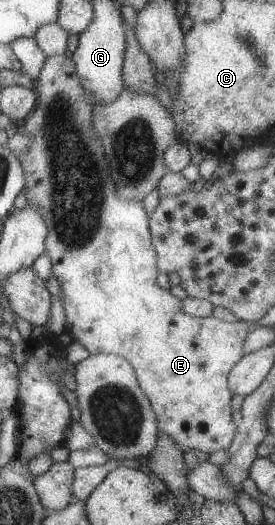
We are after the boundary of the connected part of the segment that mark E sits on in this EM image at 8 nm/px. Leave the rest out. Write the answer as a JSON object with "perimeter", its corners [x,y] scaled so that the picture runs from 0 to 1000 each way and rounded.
{"perimeter":[[[236,103],[167,107],[127,154],[120,154],[120,171],[131,181],[124,206],[95,219],[69,242],[69,250],[98,255],[116,269],[105,274],[102,288],[65,299],[80,314],[87,333],[84,368],[98,389],[127,392],[153,410],[175,442],[160,455],[160,478],[185,495],[185,520],[215,537],[218,570],[229,596],[236,600],[233,623],[244,623],[244,634],[295,661],[305,661],[324,674],[375,670],[385,674],[418,674],[458,686],[487,703],[498,730],[513,745],[545,764],[549,779],[567,794],[571,817],[578,823],[615,830],[651,851],[662,863],[673,857],[724,857],[731,863],[760,867],[789,857],[822,857],[847,836],[858,810],[840,804],[840,775],[833,762],[847,754],[829,739],[822,724],[825,712],[855,690],[865,690],[884,676],[876,659],[884,650],[913,630],[931,625],[927,613],[895,613],[884,610],[847,610],[818,613],[760,600],[742,606],[720,606],[680,600],[658,585],[655,571],[629,564],[615,552],[593,550],[567,541],[567,482],[560,467],[545,457],[545,440],[538,430],[538,410],[520,398],[516,385],[484,381],[447,381],[422,371],[415,345],[396,337],[393,310],[378,297],[364,267],[345,261],[335,232],[338,192],[302,173],[287,145],[276,141],[262,112]]]}

